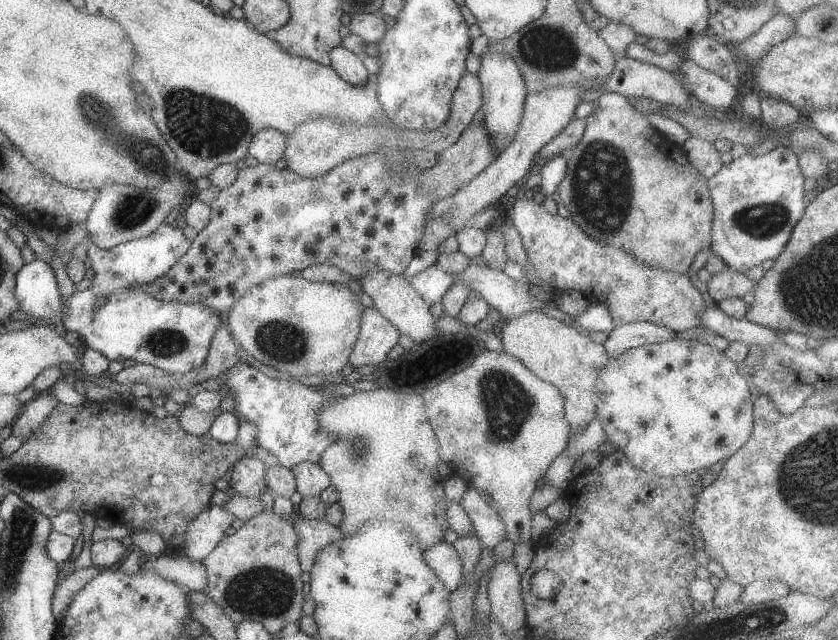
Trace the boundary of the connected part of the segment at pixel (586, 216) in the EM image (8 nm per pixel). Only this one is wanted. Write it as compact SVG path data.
M619 93L601 94L592 102L591 110L585 115L587 124L581 140L565 154L565 176L557 184L552 201L562 204L569 211L568 219L599 244L616 246L645 266L686 274L695 254L711 244L713 204L707 179L693 169L680 147L651 128L646 116L629 106Z

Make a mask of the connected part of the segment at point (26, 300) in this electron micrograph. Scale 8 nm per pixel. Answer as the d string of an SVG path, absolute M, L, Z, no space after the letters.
M34 259L26 263L16 274L16 282L13 286L13 298L17 300L17 311L21 311L29 316L29 321L35 319L47 319L55 325L60 322L61 301L55 274L48 264L42 259Z

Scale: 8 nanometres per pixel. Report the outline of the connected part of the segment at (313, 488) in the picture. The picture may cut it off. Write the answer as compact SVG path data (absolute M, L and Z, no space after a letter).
M301 462L290 469L296 481L296 492L301 497L320 497L320 493L330 486L327 474L311 462Z

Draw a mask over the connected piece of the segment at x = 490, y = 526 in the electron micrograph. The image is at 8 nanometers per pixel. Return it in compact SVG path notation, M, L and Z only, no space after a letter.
M472 487L463 494L463 510L471 522L475 538L482 549L492 550L497 542L504 540L503 522L497 512L485 502Z

